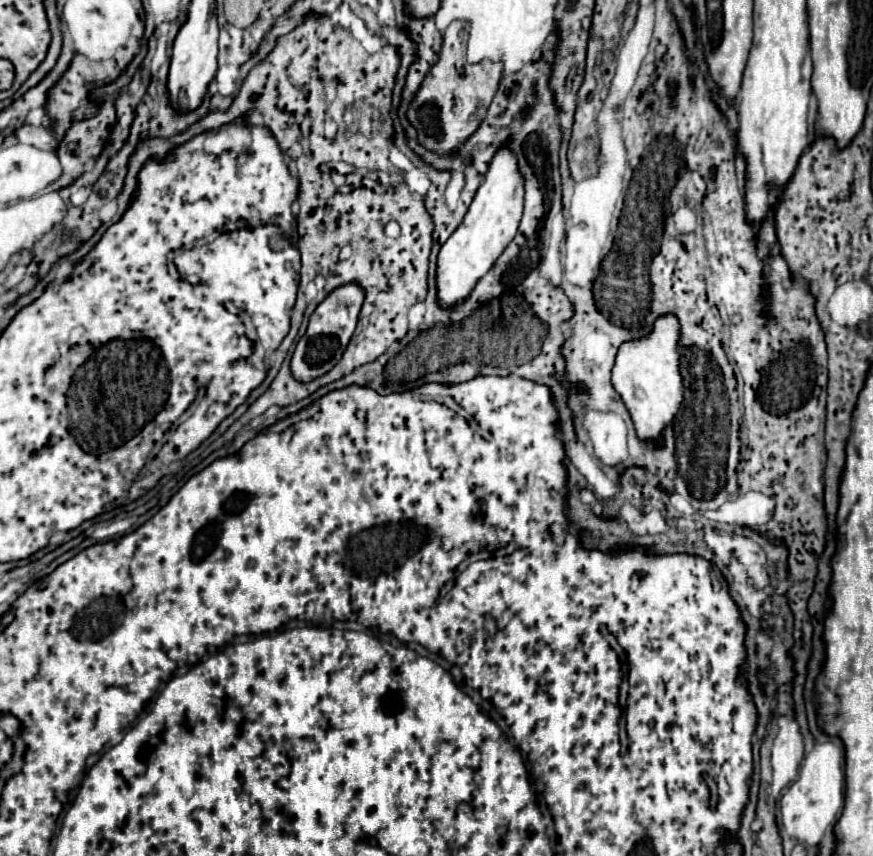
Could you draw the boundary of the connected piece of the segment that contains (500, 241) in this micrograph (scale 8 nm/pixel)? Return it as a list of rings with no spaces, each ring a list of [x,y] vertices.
[[[501,148],[495,154],[463,222],[439,250],[437,302],[441,308],[453,308],[465,302],[473,292],[477,280],[491,270],[507,244],[515,238],[523,212],[523,194],[523,176],[519,174],[517,160],[509,148]]]

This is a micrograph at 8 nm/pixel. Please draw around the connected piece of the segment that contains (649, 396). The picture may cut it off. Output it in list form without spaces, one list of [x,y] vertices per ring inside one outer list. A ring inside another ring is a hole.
[[[659,316],[651,330],[635,340],[627,340],[619,346],[615,364],[611,370],[611,384],[621,396],[625,408],[635,424],[637,438],[647,444],[663,444],[665,428],[673,422],[683,400],[683,376],[681,376],[681,354],[675,352],[675,344],[681,338],[681,326],[677,316]],[[659,332],[665,332],[667,338]]]

